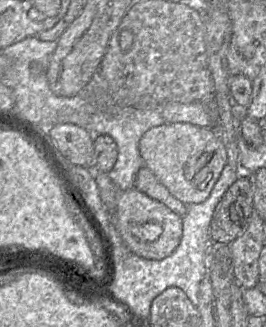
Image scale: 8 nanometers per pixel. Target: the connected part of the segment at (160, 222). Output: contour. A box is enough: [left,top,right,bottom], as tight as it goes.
[94,170,183,260]

